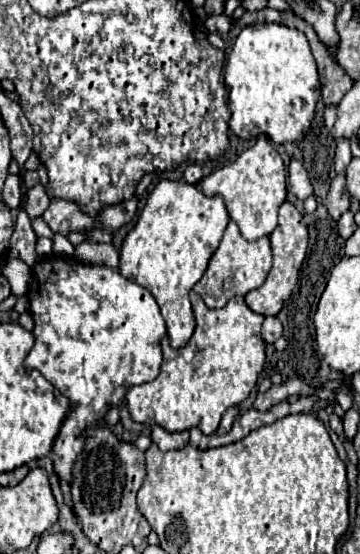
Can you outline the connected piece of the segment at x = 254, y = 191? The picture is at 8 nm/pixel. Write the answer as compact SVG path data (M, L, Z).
M260 136L258 142L242 152L234 164L204 176L198 190L210 196L222 196L226 200L228 214L238 224L242 236L246 240L258 240L262 236L270 236L270 230L276 226L278 206L286 200L286 168L270 140Z

